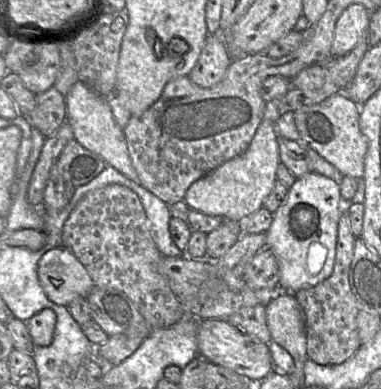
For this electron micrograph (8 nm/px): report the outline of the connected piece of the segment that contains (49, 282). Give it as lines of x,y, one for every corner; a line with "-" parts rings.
64,245
41,257
37,275
48,299
65,307
77,297
86,298
95,286
85,267

